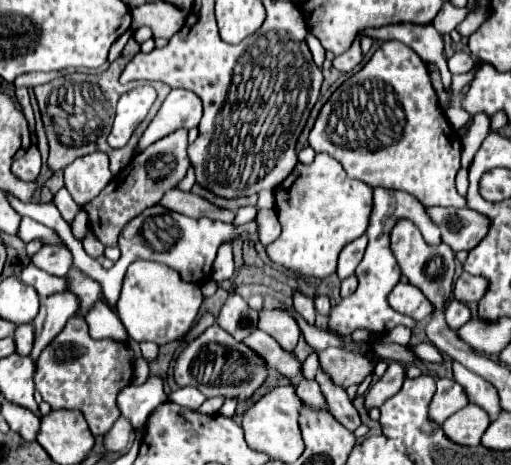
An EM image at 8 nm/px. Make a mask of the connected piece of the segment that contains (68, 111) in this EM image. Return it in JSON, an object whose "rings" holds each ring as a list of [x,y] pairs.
{"rings":[[[128,40],[122,54],[118,56],[118,60],[114,60],[108,66],[106,72],[94,74],[94,76],[76,72],[76,74],[56,78],[48,84],[34,88],[34,94],[36,94],[36,100],[38,100],[38,106],[40,106],[40,114],[42,114],[42,122],[44,122],[44,128],[46,128],[48,144],[50,144],[50,156],[48,156],[48,168],[50,170],[54,170],[54,172],[62,170],[70,162],[74,162],[76,158],[92,154],[92,152],[108,154],[112,174],[118,174],[132,160],[136,146],[138,146],[136,134],[134,134],[134,140],[130,140],[120,150],[110,148],[106,144],[106,138],[108,138],[110,128],[112,128],[118,96],[122,94],[122,86],[118,84],[118,76],[122,74],[124,66],[128,64],[128,56],[134,56],[138,50],[140,48],[134,46],[132,40]]]}

